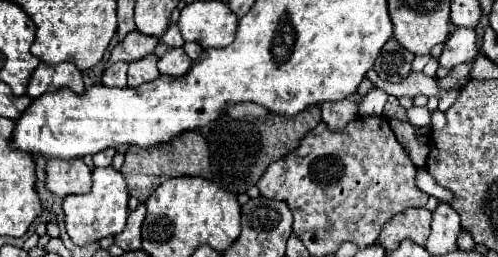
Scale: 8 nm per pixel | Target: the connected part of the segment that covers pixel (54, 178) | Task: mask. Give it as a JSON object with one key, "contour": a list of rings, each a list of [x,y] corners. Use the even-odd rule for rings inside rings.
{"contour":[[[51,159],[45,167],[45,187],[57,197],[67,197],[71,193],[89,193],[91,169],[83,163],[83,159]]]}

